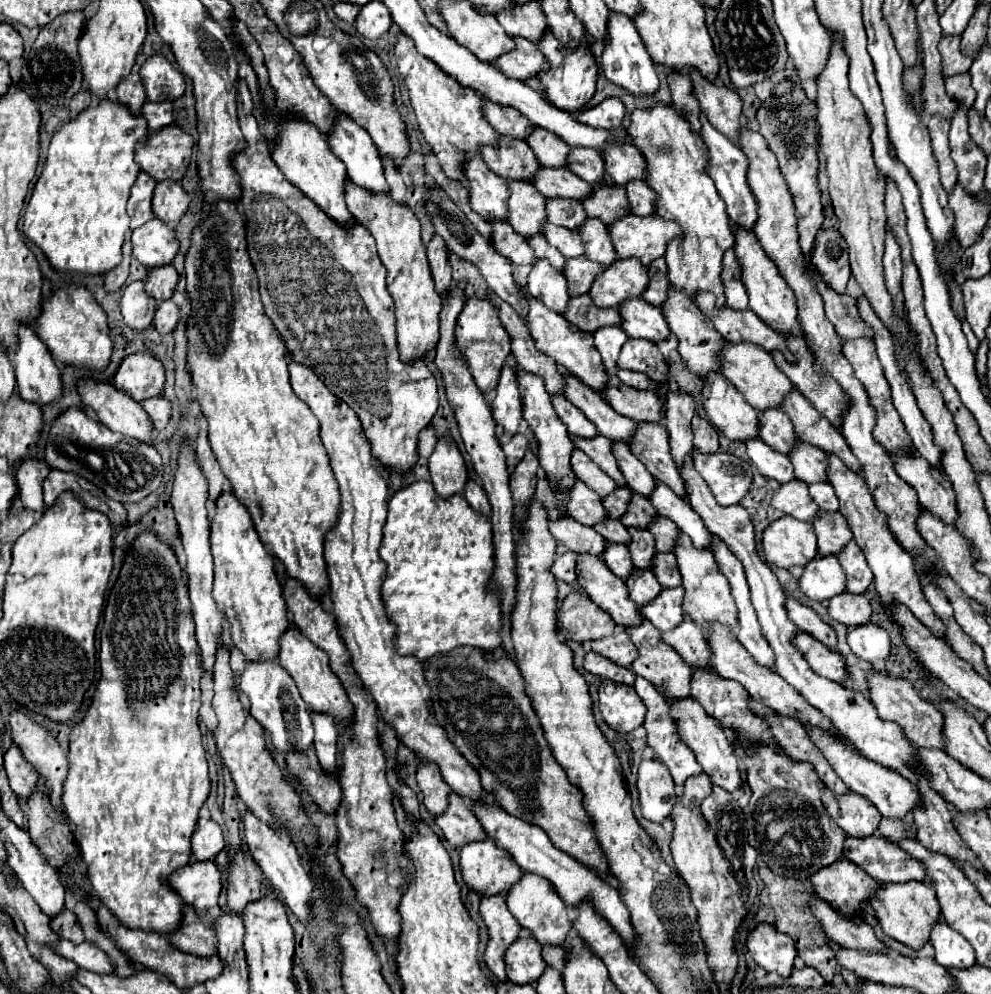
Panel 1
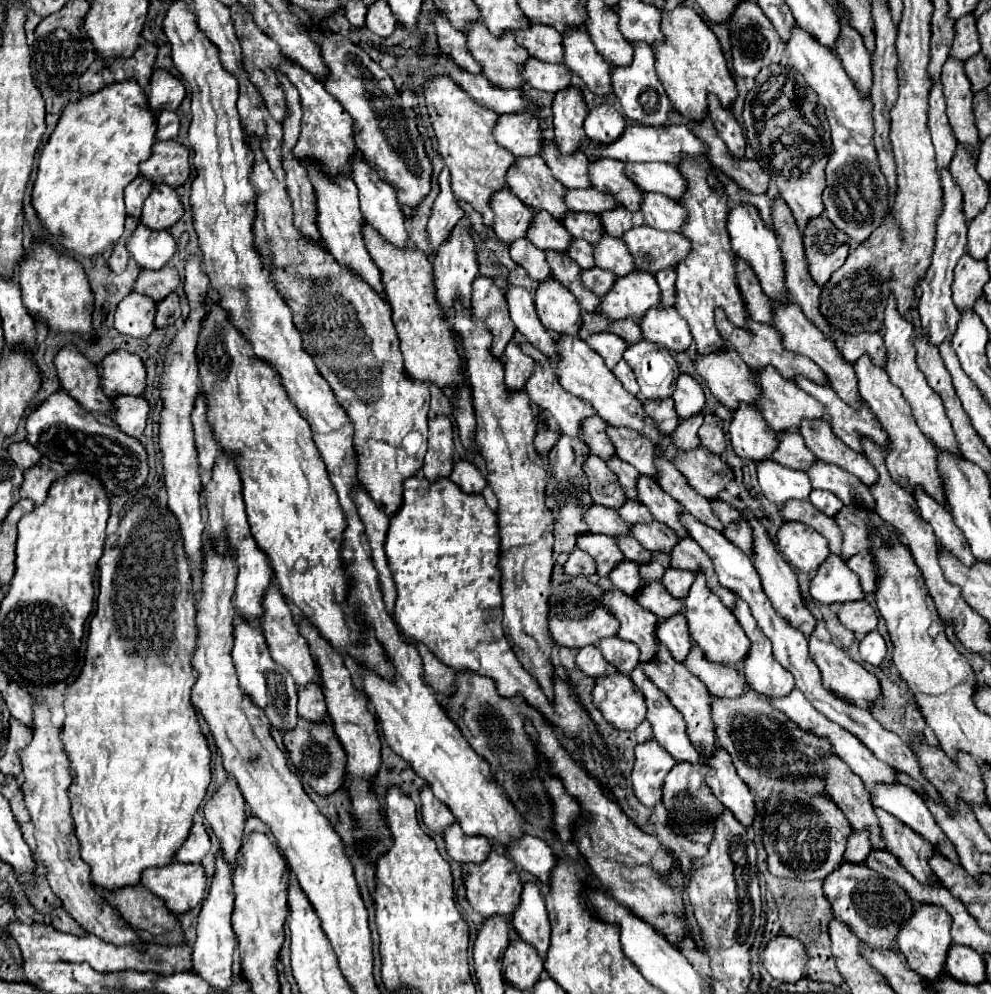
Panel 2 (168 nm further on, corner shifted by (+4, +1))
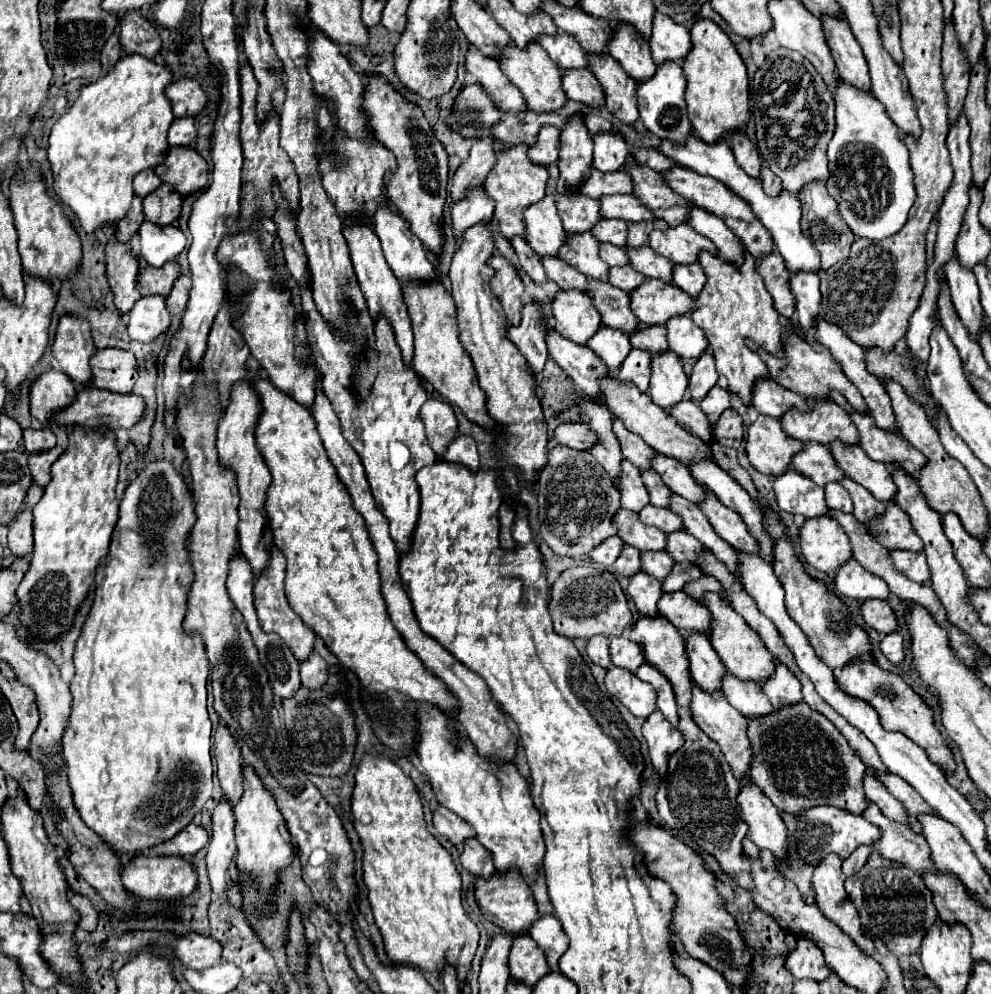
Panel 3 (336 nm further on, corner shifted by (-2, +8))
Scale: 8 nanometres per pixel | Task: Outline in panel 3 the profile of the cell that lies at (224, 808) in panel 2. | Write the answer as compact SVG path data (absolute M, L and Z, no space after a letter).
M222 720L214 736L214 756L218 762L218 780L224 790L224 798L234 806L242 798L242 760L236 740Z

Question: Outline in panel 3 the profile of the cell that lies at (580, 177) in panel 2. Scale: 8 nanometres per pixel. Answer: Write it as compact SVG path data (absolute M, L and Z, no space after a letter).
M592 168L590 178L582 184L580 192L594 200L600 200L600 196L610 196L610 194L632 194L632 178L624 170L602 174L596 168Z

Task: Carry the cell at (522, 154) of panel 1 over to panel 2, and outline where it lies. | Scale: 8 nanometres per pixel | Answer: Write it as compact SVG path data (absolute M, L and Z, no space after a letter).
M538 155L516 159L514 167L510 167L510 171L506 173L506 183L510 191L526 205L546 209L556 219L560 219L568 211L562 199L566 187L562 187L562 183L558 183L550 175L544 159Z

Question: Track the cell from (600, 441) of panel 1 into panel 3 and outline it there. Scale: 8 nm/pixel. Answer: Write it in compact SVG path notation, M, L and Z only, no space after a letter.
M648 470L642 474L642 480L650 492L650 502L658 508L666 508L668 506L668 496L672 496L672 490L664 484L664 480L660 478L658 472Z

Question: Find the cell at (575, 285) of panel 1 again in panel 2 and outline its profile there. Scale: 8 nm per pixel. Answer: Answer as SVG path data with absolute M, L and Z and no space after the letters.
M592 267L592 269L582 269L580 271L580 279L582 279L582 285L592 291L594 295L598 297L604 297L606 291L612 287L612 283L616 281L616 275L606 271L606 269L598 269L598 267Z

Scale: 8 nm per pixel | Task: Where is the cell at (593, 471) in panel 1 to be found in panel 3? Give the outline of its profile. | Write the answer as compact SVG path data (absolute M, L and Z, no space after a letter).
M624 460L622 464L622 476L620 476L618 490L622 494L622 508L626 510L640 512L640 508L650 504L650 496L648 496L648 490L644 488L640 470L628 460Z

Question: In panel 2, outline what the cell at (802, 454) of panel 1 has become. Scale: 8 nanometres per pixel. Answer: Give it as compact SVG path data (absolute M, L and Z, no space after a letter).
M816 459L806 475L812 481L814 489L826 489L832 491L838 499L844 501L844 505L860 505L866 509L874 509L874 497L870 489L860 483L858 477L850 475L848 471L842 471L834 463L822 463L822 459Z

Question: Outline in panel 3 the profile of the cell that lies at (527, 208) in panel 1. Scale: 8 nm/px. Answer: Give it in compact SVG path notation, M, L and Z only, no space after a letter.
M590 232L574 234L574 236L570 234L566 246L560 248L560 258L566 260L576 270L584 272L586 276L608 282L610 266L604 264L604 260L600 260L598 250L600 250L600 242Z

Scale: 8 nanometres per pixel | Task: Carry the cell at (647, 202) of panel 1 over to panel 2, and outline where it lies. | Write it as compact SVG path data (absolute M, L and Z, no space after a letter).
M644 193L640 211L644 213L646 225L662 231L678 231L686 219L686 211L666 195Z

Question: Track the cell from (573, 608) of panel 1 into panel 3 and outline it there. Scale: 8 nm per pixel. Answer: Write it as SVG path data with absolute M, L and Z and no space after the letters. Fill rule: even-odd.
M586 564L568 568L552 584L550 614L554 620L556 634L572 638L572 640L590 638L586 646L586 654L594 664L602 668L612 666L606 636L620 636L632 624L632 612L628 608L628 598L616 580L616 574L610 570L596 570ZM596 634L604 634L604 636L596 636Z

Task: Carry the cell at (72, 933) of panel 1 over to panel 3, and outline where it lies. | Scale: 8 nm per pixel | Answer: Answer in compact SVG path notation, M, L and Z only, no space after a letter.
M86 902L84 906L82 906L82 920L80 920L80 928L84 928L86 932L92 932L96 926L98 926L98 920L100 920L100 914L98 914L98 910L90 904L90 902Z

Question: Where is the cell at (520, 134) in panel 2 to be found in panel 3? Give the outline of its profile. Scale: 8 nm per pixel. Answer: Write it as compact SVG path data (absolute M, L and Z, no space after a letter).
M544 126L534 146L530 146L528 156L534 164L550 166L558 160L558 144L560 144L560 130L554 126Z

